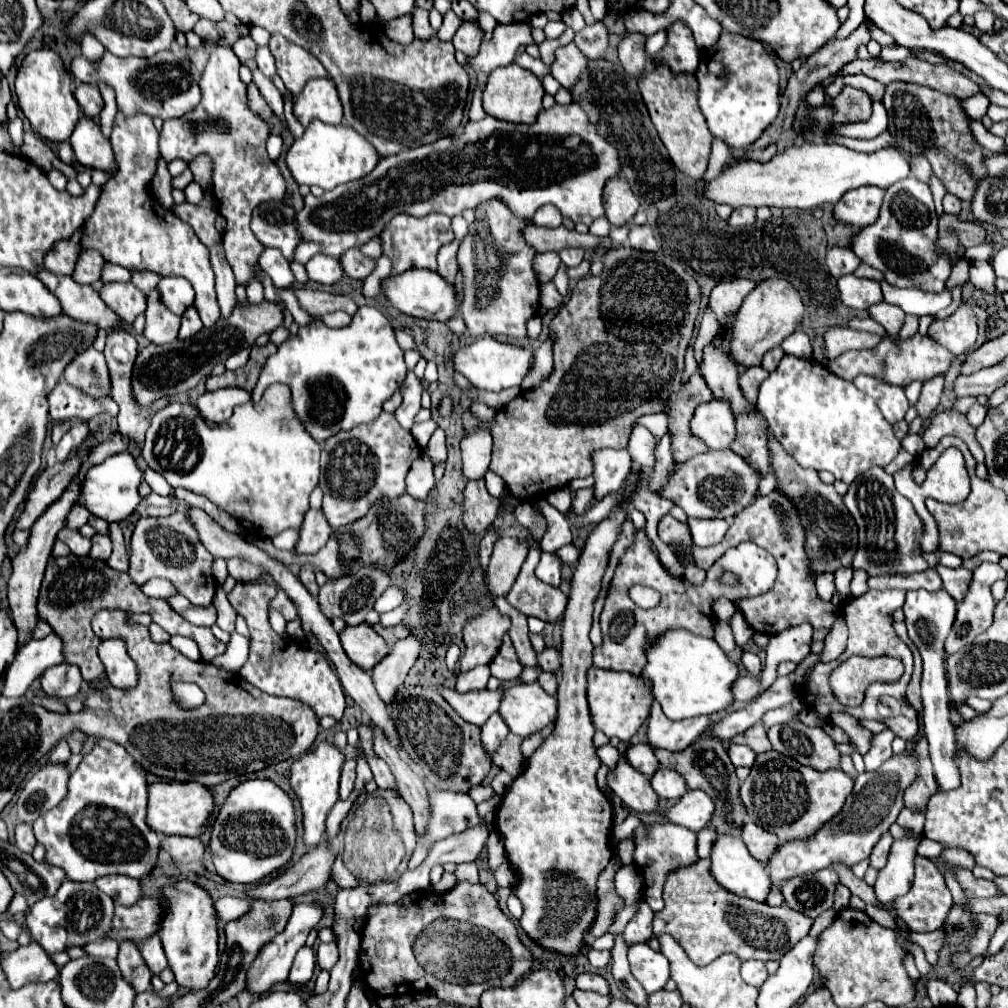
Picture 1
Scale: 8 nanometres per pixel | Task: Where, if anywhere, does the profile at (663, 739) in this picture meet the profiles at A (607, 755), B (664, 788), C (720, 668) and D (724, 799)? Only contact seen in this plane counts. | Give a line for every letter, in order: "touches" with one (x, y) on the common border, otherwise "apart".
A: apart
B: apart
C: touches (680, 719)
D: touches (680, 749)

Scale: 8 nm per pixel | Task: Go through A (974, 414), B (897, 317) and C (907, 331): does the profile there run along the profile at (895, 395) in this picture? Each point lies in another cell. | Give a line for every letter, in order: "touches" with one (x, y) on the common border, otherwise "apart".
A: apart
B: apart
C: apart

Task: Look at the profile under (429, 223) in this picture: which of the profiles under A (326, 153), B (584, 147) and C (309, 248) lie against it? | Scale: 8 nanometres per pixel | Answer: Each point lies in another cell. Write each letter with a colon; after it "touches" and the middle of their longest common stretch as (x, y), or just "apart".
A: apart
B: touches (413, 215)
C: apart

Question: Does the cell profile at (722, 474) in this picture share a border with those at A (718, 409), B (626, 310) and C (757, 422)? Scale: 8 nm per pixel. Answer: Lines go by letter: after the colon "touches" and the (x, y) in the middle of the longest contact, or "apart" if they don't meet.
A: touches (720, 450)
B: touches (692, 457)
C: touches (747, 461)

